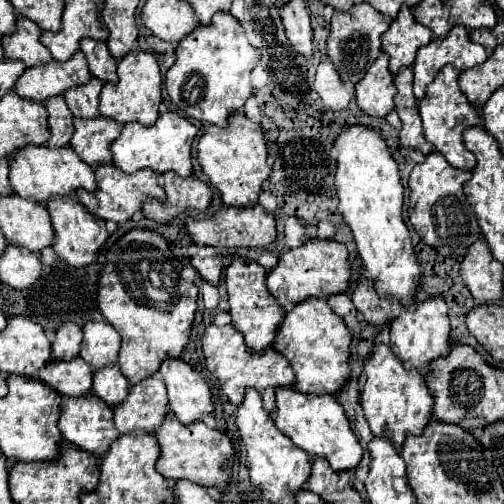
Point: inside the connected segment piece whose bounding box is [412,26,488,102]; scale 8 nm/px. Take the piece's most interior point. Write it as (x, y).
(457, 49)

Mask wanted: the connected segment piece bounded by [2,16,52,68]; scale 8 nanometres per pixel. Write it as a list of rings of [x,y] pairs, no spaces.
[[[18,16],[18,32],[14,32],[14,36],[2,38],[6,58],[22,60],[28,68],[48,64],[52,60],[52,56],[50,56],[48,48],[44,48],[40,44],[40,34],[42,34],[42,30],[38,26],[34,26],[32,20],[28,22],[26,18]]]

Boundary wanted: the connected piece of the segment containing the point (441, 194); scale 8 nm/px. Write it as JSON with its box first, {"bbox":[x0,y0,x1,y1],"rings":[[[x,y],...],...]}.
{"bbox":[410,152,482,258],"rings":[[[440,152],[426,156],[422,164],[416,164],[410,174],[410,224],[418,236],[444,258],[464,256],[466,250],[482,236],[478,220],[470,204],[466,206],[466,196],[462,192],[464,184],[472,178],[470,172],[462,172],[446,162]]]}

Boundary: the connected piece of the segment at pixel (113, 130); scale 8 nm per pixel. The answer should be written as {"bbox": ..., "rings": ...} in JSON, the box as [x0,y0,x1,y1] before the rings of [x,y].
{"bbox":[70,120,122,168],"rings":[[[74,120],[74,136],[70,146],[92,168],[100,164],[112,164],[110,146],[118,138],[122,126],[114,120]]]}

